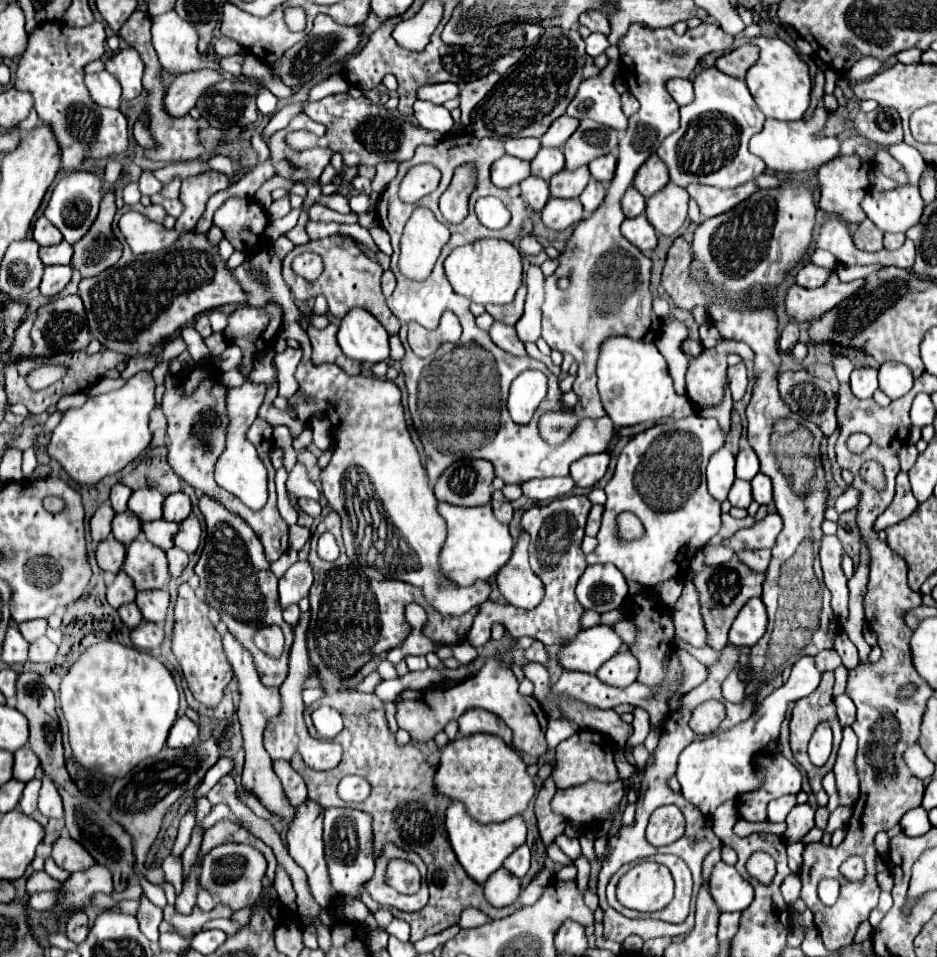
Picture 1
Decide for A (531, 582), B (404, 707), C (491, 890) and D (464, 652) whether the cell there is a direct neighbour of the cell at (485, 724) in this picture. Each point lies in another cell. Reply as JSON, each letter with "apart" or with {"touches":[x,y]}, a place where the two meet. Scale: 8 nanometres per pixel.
{"A":"apart","B":{"touches":[493,714]},"C":"apart","D":"apart"}

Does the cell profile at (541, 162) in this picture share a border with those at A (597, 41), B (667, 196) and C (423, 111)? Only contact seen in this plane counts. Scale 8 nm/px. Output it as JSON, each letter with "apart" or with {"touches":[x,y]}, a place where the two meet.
{"A":"apart","B":"apart","C":"apart"}

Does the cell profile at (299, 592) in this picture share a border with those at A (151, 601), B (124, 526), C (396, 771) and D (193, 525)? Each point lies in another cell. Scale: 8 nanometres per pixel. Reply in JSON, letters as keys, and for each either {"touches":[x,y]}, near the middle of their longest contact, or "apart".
{"A":"apart","B":"apart","C":{"touches":[312,576]},"D":"apart"}

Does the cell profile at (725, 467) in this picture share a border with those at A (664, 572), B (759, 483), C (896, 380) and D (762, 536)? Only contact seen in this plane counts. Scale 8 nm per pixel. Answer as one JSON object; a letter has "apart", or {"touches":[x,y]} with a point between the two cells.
{"A":{"touches":[706,477]},"B":"apart","C":"apart","D":"apart"}

